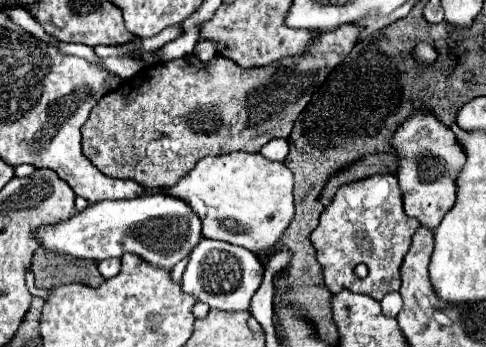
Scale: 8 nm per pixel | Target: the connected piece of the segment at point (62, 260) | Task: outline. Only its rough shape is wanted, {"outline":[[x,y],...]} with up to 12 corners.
{"outline":[[36,250],[38,288],[104,284],[94,260]]}

